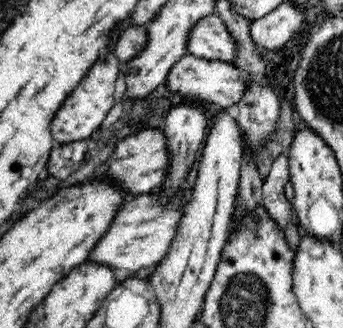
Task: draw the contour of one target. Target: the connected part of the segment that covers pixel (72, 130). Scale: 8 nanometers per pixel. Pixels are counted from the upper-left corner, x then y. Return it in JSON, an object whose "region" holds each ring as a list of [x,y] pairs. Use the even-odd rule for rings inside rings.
{"region":[[[106,52],[88,70],[86,78],[65,98],[62,106],[57,110],[51,122],[51,135],[59,143],[78,142],[86,140],[94,130],[99,130],[102,120],[106,118],[110,108],[114,106],[114,84],[123,68],[122,63],[115,54]]]}

